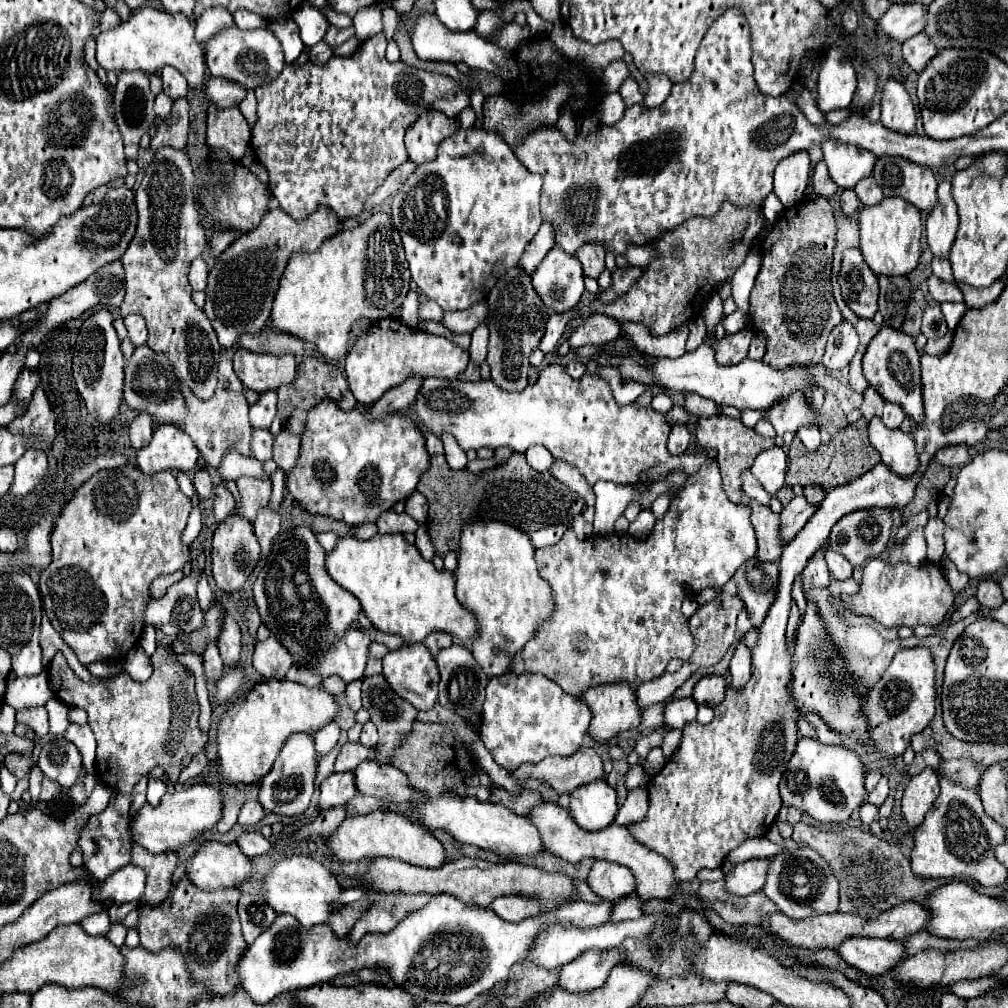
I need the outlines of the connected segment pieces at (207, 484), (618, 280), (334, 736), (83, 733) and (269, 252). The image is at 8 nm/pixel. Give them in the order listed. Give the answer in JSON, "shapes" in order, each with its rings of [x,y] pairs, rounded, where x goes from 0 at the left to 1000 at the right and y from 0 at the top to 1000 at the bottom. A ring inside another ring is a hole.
{"shapes":[[[[196,460],[196,466],[190,474],[190,480],[192,480],[194,490],[198,494],[210,494],[210,478],[208,478],[208,470],[206,470],[202,460]]],[[[627,264],[627,266],[623,266],[623,268],[609,268],[607,270],[607,276],[609,276],[609,284],[605,286],[605,288],[601,288],[601,290],[597,290],[595,292],[595,298],[597,300],[607,300],[609,296],[613,296],[613,294],[617,294],[619,292],[619,288],[623,288],[625,286],[625,282],[629,282],[635,274],[637,274],[637,266],[633,266],[633,264]]],[[[325,718],[321,722],[317,722],[313,728],[312,728],[312,734],[313,734],[313,748],[315,752],[323,750],[335,736],[335,728],[337,728],[337,722],[335,718]]],[[[70,717],[67,722],[65,722],[63,732],[75,738],[75,742],[81,746],[83,758],[89,760],[89,768],[95,770],[95,764],[93,764],[93,744],[95,744],[95,734],[93,734],[93,728],[91,728],[89,720],[87,720],[87,718],[79,720]]],[[[278,206],[268,208],[254,228],[240,232],[214,256],[206,274],[202,312],[210,319],[220,345],[234,345],[240,331],[258,331],[268,315],[274,284],[278,282],[286,254],[292,250],[312,250],[325,234],[335,230],[335,224],[337,218],[325,206],[317,206],[300,220],[290,218]]]]}

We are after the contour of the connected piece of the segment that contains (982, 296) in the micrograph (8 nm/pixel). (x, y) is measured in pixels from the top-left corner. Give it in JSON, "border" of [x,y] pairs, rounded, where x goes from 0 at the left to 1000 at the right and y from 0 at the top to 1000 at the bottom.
{"border":[[[996,276],[988,278],[988,282],[984,282],[980,286],[956,286],[956,282],[952,282],[958,306],[976,306],[976,304],[984,302],[996,288],[996,282],[998,282]]]}

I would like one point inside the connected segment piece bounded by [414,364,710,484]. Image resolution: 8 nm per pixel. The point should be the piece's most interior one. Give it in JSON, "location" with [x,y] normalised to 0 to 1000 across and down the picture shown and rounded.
{"location":[574,418]}

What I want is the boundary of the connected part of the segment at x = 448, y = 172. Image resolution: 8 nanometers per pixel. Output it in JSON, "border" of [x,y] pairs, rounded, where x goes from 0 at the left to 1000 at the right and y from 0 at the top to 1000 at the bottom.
{"border":[[[466,127],[466,129],[454,129],[450,135],[446,135],[444,139],[438,139],[437,147],[435,147],[435,155],[429,161],[417,163],[411,173],[401,181],[401,185],[395,188],[395,192],[391,194],[389,200],[389,220],[395,226],[397,234],[399,234],[399,242],[401,242],[401,250],[403,250],[403,258],[407,264],[407,272],[409,278],[415,282],[415,286],[427,296],[431,298],[438,308],[460,308],[466,306],[468,302],[480,298],[486,290],[488,284],[480,284],[492,278],[492,274],[500,272],[502,268],[506,268],[508,264],[514,262],[516,254],[520,252],[522,242],[530,236],[530,232],[534,230],[538,216],[536,216],[536,187],[538,187],[538,179],[536,175],[528,175],[520,163],[516,163],[516,159],[510,155],[508,147],[500,141],[500,137],[496,137],[494,131],[482,131],[476,127]]]}

